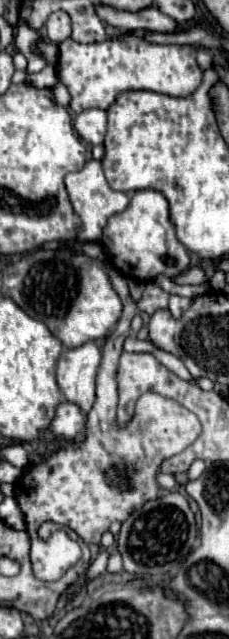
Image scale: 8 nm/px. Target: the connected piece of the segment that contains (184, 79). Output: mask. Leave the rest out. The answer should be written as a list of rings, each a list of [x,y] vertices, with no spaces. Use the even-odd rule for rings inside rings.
[[[133,31],[87,45],[65,39],[59,45],[57,75],[71,93],[71,109],[75,113],[85,109],[107,109],[111,103],[115,103],[117,95],[125,91],[155,91],[171,97],[187,97],[191,89],[201,85],[203,79],[195,53],[197,51],[191,45],[149,43],[143,37],[137,37]]]

